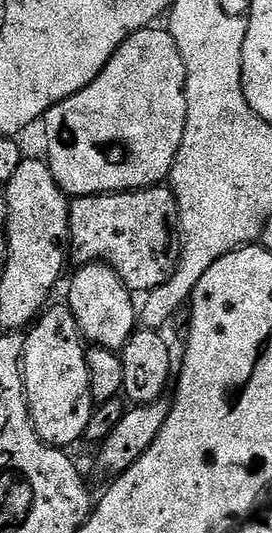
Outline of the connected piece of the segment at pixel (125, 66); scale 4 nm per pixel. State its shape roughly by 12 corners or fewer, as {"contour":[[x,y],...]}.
{"contour":[[169,30],[46,112],[67,196],[169,180],[188,121]]}

